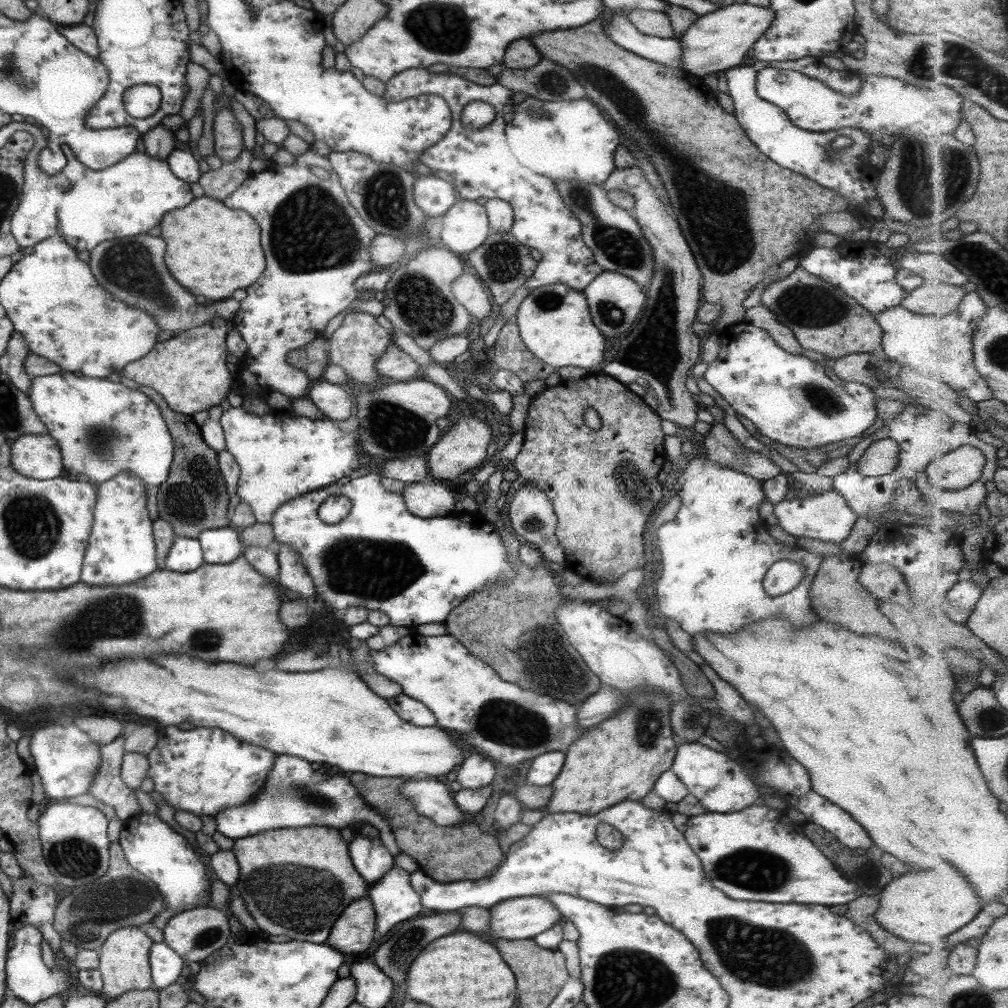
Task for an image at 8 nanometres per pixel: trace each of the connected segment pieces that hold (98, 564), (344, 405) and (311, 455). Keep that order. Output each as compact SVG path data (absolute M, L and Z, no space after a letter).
M119 473L96 487L93 527L87 537L78 582L87 586L131 584L157 569L152 520L148 516L145 484L131 473Z
M322 379L311 383L306 398L329 420L345 420L353 414L349 393Z
M230 407L222 412L219 422L224 434L225 450L232 454L240 471L236 494L249 504L259 524L269 523L279 505L303 495L303 493L326 487L340 478L353 476L359 468L353 434L335 428L329 420L309 420L293 414L290 410L270 412L263 416L248 414L243 408Z

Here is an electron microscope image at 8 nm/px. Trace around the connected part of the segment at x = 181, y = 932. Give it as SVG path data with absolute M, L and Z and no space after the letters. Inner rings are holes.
M186 910L176 913L169 917L166 925L162 929L163 943L171 948L179 958L184 961L197 961L202 962L204 959L209 958L211 954L219 951L232 934L229 931L228 918L221 912L211 910Z

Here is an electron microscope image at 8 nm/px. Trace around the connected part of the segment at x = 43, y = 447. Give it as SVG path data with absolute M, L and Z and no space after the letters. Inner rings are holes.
M23 434L11 443L11 469L33 480L64 475L59 447L45 434Z

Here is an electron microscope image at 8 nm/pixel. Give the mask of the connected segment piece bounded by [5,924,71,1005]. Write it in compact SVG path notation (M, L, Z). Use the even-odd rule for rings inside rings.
M25 925L17 930L11 931L12 946L10 954L6 955L5 973L6 988L11 990L11 996L25 1002L25 1004L33 1005L39 1000L47 1000L55 994L69 991L71 982L68 982L67 965L56 965L52 969L47 968L41 961L40 944L42 933L33 925Z

